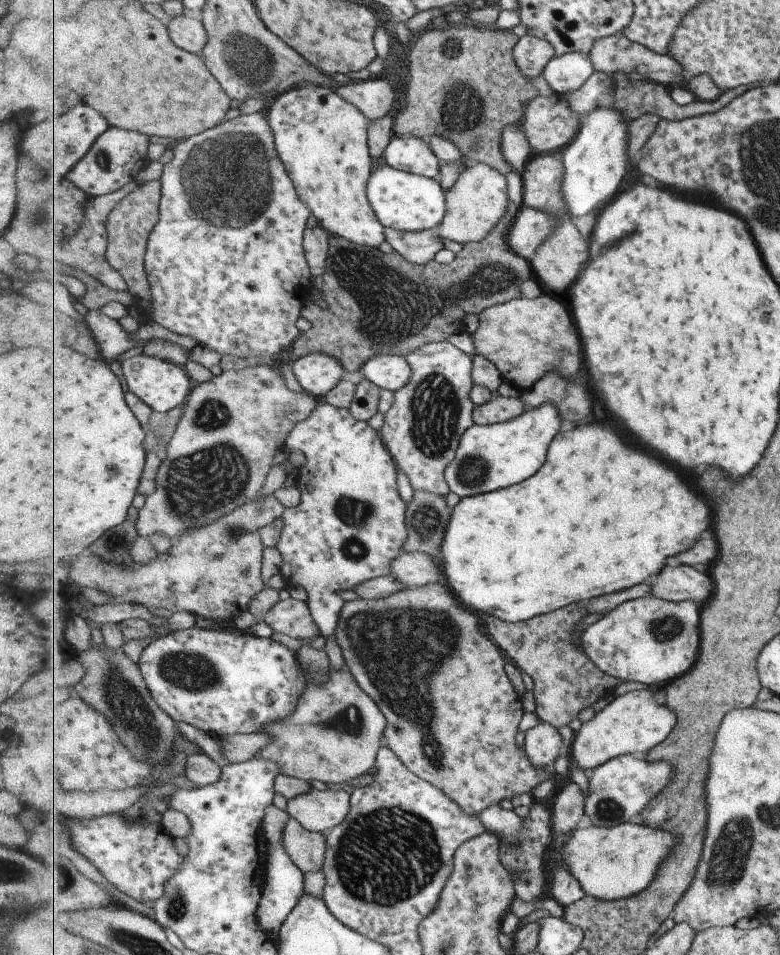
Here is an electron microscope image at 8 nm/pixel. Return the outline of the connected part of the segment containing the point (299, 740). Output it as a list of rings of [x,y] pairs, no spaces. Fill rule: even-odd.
[[[347,666],[337,670],[329,668],[327,681],[317,684],[308,682],[302,669],[301,674],[307,689],[299,698],[297,712],[291,718],[263,726],[261,734],[272,739],[256,756],[277,762],[285,776],[307,782],[317,780],[325,785],[341,784],[367,774],[375,766],[377,753],[385,746],[386,715],[362,690]]]

